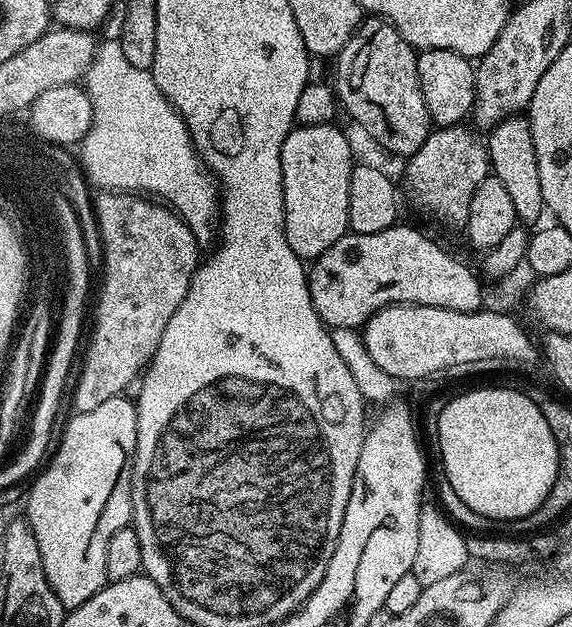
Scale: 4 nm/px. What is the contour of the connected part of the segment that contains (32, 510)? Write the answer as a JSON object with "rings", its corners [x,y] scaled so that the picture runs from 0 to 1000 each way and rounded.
{"rings":[[[220,630],[198,633],[189,636],[189,643],[175,643],[175,649],[161,656],[129,659],[124,663],[124,671],[108,691],[101,718],[98,710],[84,740],[58,762],[59,775],[45,799],[42,825],[52,833],[56,853],[63,853],[63,872],[70,872],[70,898],[77,898],[77,917],[98,955],[105,955],[108,970],[115,974],[140,968],[140,962],[154,962],[154,955],[161,955],[161,949],[168,949],[168,943],[175,943],[189,930],[189,866],[196,853],[203,853],[203,847],[229,836],[234,823],[227,753],[234,743],[238,719],[241,649],[224,635]]]}

